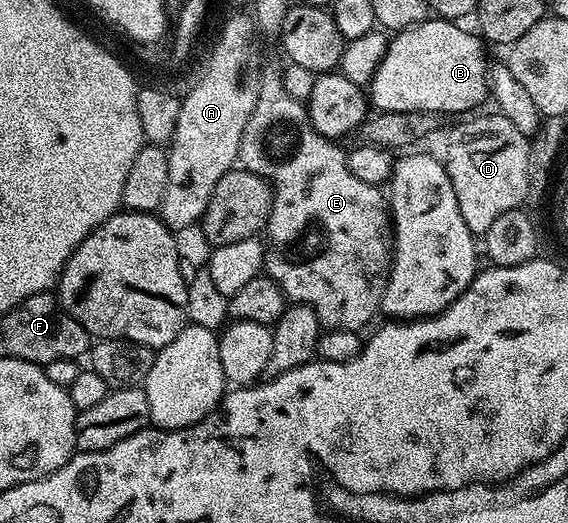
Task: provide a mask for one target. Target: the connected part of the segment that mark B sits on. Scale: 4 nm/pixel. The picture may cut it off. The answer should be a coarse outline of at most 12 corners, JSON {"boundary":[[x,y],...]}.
{"boundary":[[440,16],[394,33],[378,111],[465,116],[490,97],[486,43]]}

